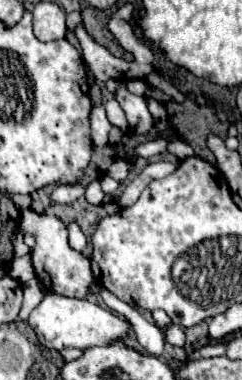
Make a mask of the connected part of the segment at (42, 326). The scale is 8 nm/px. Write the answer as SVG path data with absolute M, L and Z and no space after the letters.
M45 294L41 304L31 310L27 324L35 330L39 342L45 348L63 350L63 348L81 348L87 350L91 346L109 346L111 342L121 342L129 334L129 322L115 316L109 308L101 308L89 300L69 298L63 294Z

